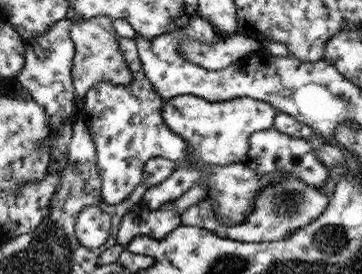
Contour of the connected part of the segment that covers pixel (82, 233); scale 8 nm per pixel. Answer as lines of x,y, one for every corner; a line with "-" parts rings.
88,207
80,212
76,220
76,237
81,244
105,243
111,230
111,217
99,207

